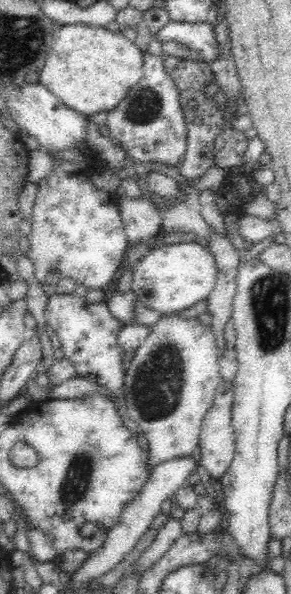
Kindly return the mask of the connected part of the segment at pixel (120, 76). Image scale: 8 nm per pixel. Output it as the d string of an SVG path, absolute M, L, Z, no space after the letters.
M64 24L55 32L46 62L41 68L40 82L68 108L87 117L95 112L113 109L143 76L144 55L138 46L119 32L84 24Z

